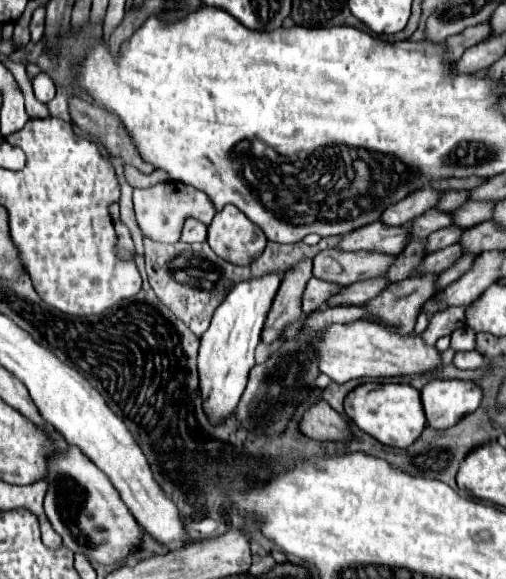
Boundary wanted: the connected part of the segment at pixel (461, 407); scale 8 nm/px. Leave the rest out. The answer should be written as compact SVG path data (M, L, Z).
M434 379L420 391L428 425L450 429L482 403L482 389L474 381Z

